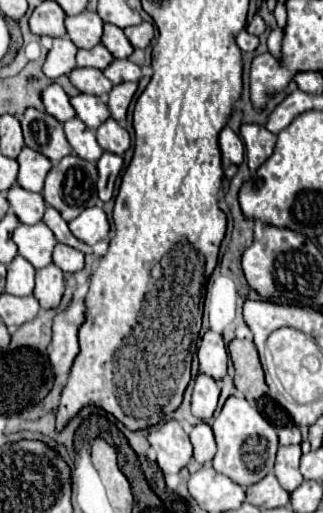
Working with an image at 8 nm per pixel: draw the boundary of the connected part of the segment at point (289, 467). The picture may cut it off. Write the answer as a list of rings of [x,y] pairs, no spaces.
[[[279,446],[277,450],[275,476],[287,492],[293,492],[303,482],[303,476],[299,472],[299,458],[301,446]]]

